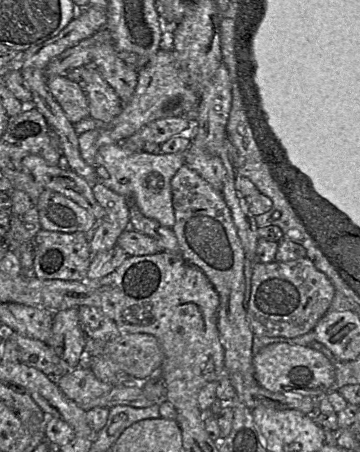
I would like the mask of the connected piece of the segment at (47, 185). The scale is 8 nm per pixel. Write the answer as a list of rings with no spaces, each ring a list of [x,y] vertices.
[[[38,155],[25,157],[21,165],[24,171],[32,175],[44,189],[59,192],[72,199],[97,220],[106,216],[106,210],[94,197],[92,184],[73,170],[50,165]]]

